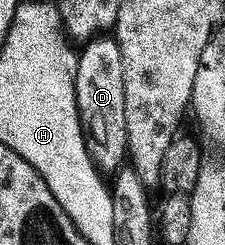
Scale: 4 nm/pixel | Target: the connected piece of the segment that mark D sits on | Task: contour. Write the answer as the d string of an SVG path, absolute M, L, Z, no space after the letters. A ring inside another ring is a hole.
M99 37L83 46L77 65L76 95L89 155L103 176L112 177L125 166L130 152L123 54L115 38Z

